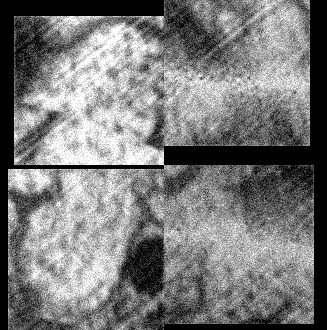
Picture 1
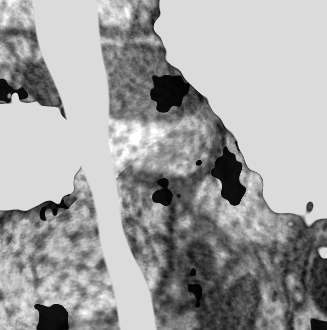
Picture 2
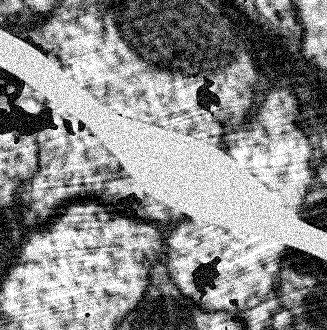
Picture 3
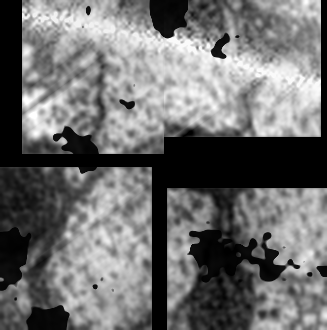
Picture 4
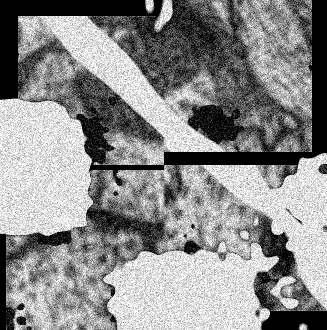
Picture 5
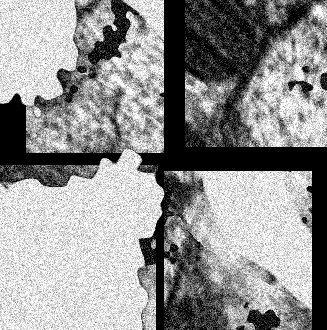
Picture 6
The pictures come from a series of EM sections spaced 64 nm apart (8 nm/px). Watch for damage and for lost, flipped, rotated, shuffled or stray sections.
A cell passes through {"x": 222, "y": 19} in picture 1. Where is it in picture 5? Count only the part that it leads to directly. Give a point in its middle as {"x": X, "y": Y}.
{"x": 220, "y": 8}

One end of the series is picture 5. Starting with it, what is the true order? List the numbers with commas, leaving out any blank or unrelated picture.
5, 1, 3, 6, 4, 2

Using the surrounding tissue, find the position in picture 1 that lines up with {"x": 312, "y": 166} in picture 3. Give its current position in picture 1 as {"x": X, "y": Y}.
{"x": 146, "y": 205}

